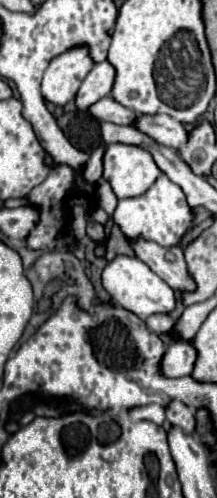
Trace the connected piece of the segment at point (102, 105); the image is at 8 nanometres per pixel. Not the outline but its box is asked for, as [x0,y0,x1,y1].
[88,96,136,124]

